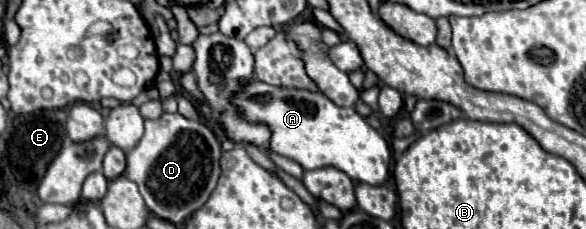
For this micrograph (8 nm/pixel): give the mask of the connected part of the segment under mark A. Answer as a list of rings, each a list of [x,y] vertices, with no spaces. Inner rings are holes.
[[[258,79],[242,85],[242,91],[234,95],[234,107],[248,123],[262,123],[270,129],[270,149],[274,153],[300,163],[304,169],[330,165],[344,171],[352,181],[370,185],[382,185],[388,177],[390,147],[354,107],[338,107],[316,91],[274,87]]]

